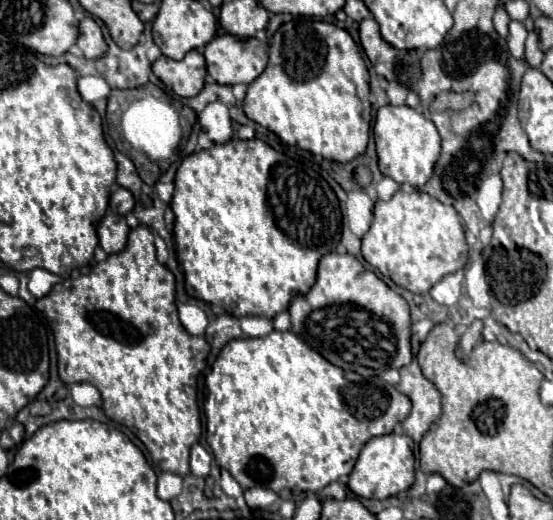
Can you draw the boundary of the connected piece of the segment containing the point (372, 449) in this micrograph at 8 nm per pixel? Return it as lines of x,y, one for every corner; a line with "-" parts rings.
388,433
370,439
358,455
358,461
348,475
348,489
364,499
386,499
406,491
414,483
414,453
408,435

